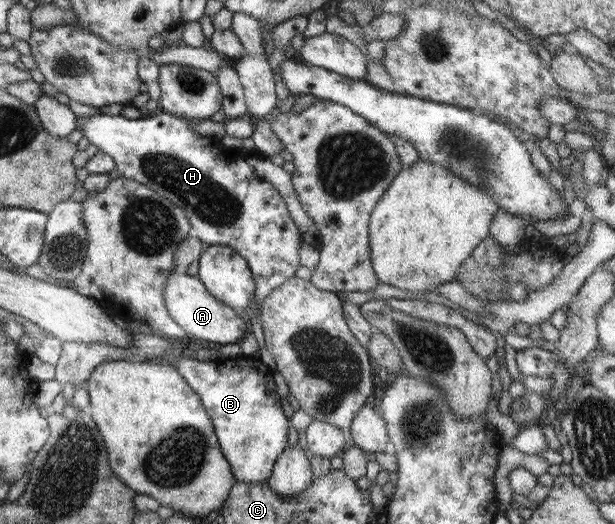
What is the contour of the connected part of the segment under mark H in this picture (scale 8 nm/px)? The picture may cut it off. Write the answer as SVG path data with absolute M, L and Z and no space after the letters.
M164 111L156 118L128 119L121 114L115 116L101 112L91 117L77 116L77 129L82 131L82 135L90 144L115 160L115 168L120 171L122 177L152 188L184 209L194 235L202 242L229 246L245 259L256 283L254 301L262 304L272 289L296 277L300 266L298 248L300 242L304 242L300 237L301 232L282 195L272 184L256 176L255 170L248 164L247 153L224 146L218 138L201 136L195 124L193 120Z

